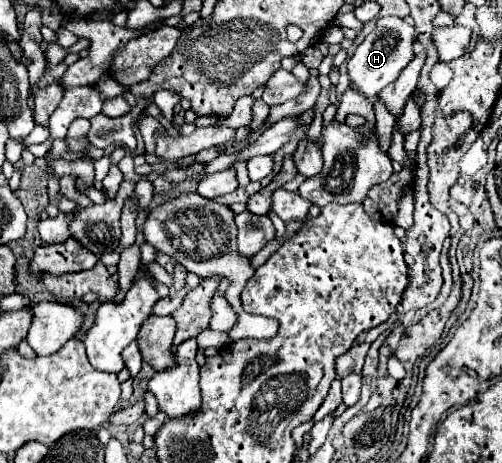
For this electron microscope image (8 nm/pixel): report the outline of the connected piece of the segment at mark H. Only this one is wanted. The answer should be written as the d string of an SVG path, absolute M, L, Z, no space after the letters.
M378 18L376 28L364 38L364 42L356 48L354 56L348 60L348 78L352 88L372 102L380 94L380 90L394 82L400 76L400 72L408 66L408 62L414 58L414 40L414 28L406 24L402 18Z

